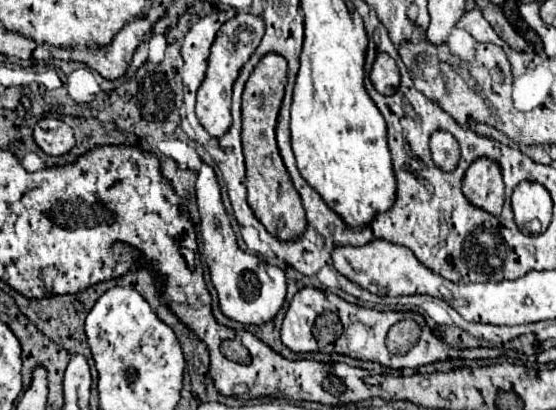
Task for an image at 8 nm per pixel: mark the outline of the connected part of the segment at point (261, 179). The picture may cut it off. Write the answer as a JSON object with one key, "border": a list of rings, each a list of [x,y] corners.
{"border":[[[266,54],[252,70],[242,94],[242,148],[246,158],[248,204],[254,210],[256,218],[266,226],[266,230],[280,240],[298,238],[306,230],[306,214],[300,202],[300,194],[296,192],[286,172],[274,138],[276,118],[286,86],[286,70],[288,62],[284,56]]]}

